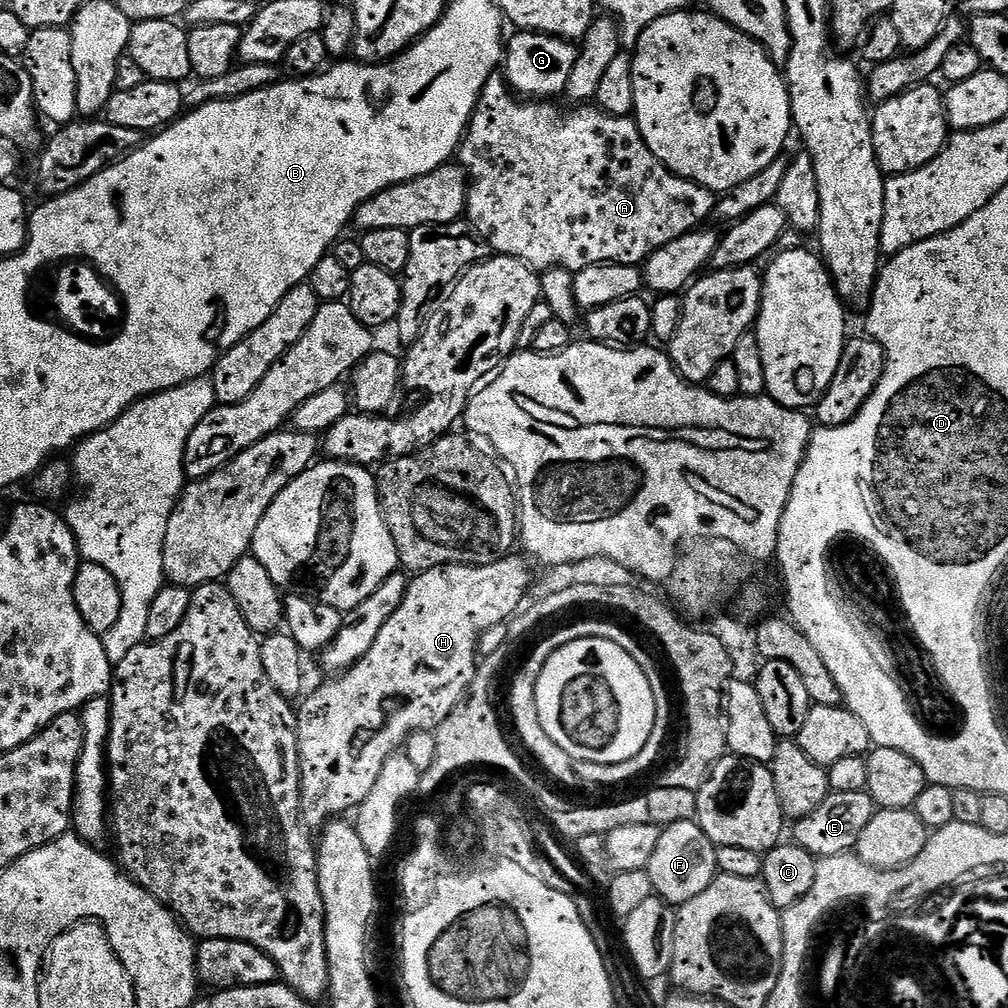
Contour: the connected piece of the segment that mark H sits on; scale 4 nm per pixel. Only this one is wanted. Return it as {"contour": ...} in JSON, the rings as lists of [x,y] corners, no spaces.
{"contour":[[[509,554],[493,564],[444,564],[441,568],[431,568],[425,572],[417,572],[409,579],[406,598],[402,598],[402,606],[398,606],[398,610],[394,610],[394,615],[390,617],[390,622],[386,622],[386,626],[382,626],[378,638],[374,638],[374,646],[370,646],[370,650],[366,650],[366,654],[353,668],[347,668],[345,672],[328,678],[332,680],[326,681],[321,688],[314,689],[312,693],[309,691],[303,697],[303,700],[305,699],[304,705],[299,705],[296,717],[296,733],[298,734],[298,750],[300,751],[300,806],[304,822],[309,829],[323,829],[333,818],[343,817],[348,814],[344,812],[358,807],[360,803],[363,805],[373,795],[371,792],[375,790],[376,783],[379,780],[381,783],[386,772],[386,765],[389,763],[387,760],[395,752],[397,755],[403,749],[408,735],[411,732],[431,732],[435,730],[454,710],[454,706],[460,704],[461,700],[468,695],[468,689],[471,688],[472,680],[476,677],[478,667],[477,648],[480,636],[490,630],[492,626],[498,626],[499,623],[512,620],[511,616],[519,610],[520,603],[524,600],[524,591],[531,584],[532,576],[528,573],[527,566],[516,557],[516,554]]]}

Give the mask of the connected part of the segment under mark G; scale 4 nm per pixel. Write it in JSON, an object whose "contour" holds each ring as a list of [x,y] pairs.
{"contour":[[[517,31],[516,36],[507,37],[506,47],[502,52],[502,75],[508,81],[508,87],[524,98],[556,98],[563,93],[566,82],[570,78],[570,70],[574,70],[577,45],[561,36],[551,36],[545,32]]]}

